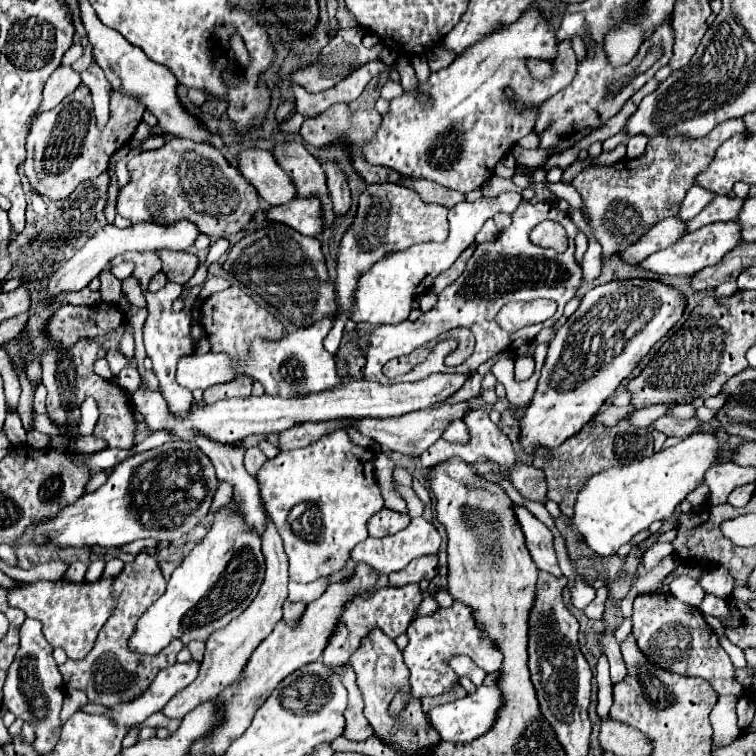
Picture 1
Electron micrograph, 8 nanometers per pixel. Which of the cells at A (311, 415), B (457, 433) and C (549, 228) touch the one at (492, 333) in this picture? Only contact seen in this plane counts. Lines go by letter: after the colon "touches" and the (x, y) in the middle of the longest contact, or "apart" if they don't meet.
A: touches (383, 383)
B: apart
C: touches (545, 246)

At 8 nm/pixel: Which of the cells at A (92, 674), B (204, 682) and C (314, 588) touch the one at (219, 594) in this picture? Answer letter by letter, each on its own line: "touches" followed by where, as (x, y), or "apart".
A: touches (136, 625)
B: touches (253, 598)
C: apart

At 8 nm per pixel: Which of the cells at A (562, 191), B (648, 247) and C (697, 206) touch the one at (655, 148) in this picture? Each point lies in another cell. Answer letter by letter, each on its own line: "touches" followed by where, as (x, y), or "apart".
A: touches (579, 194)
B: touches (645, 232)
C: touches (683, 198)

